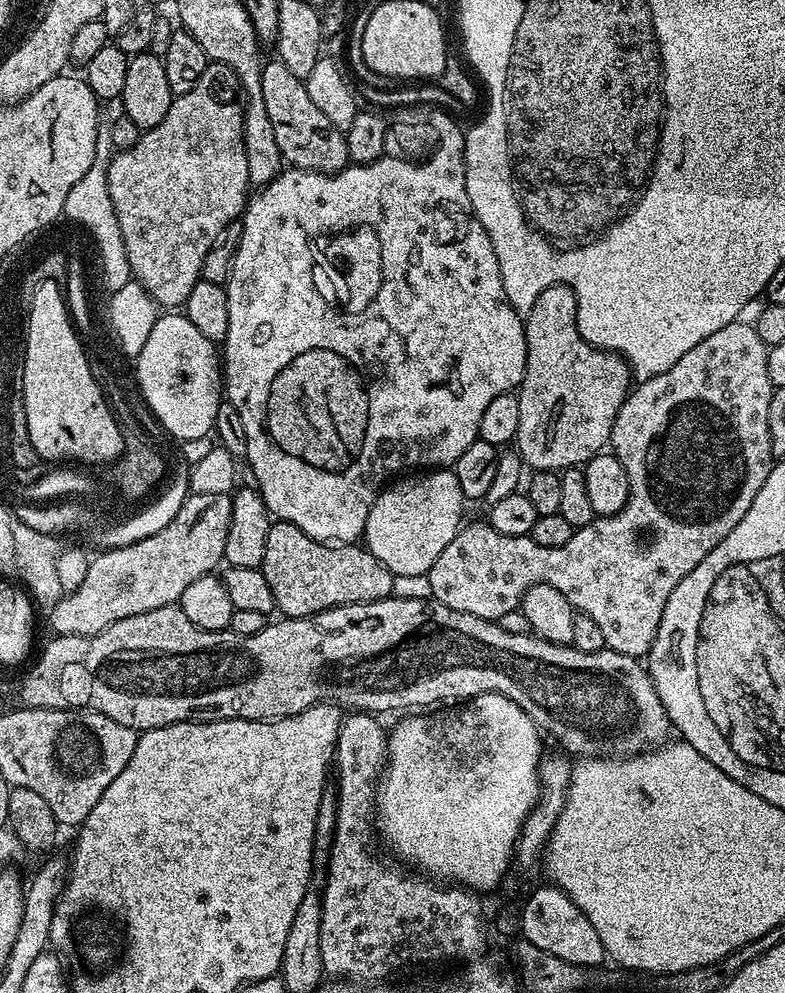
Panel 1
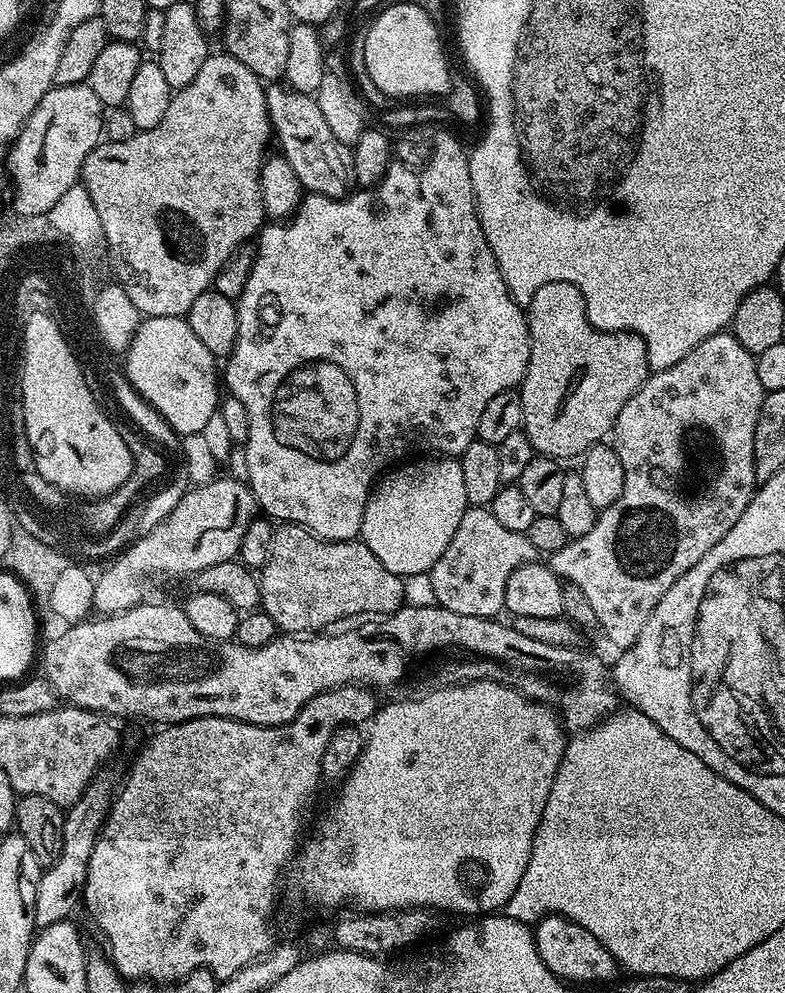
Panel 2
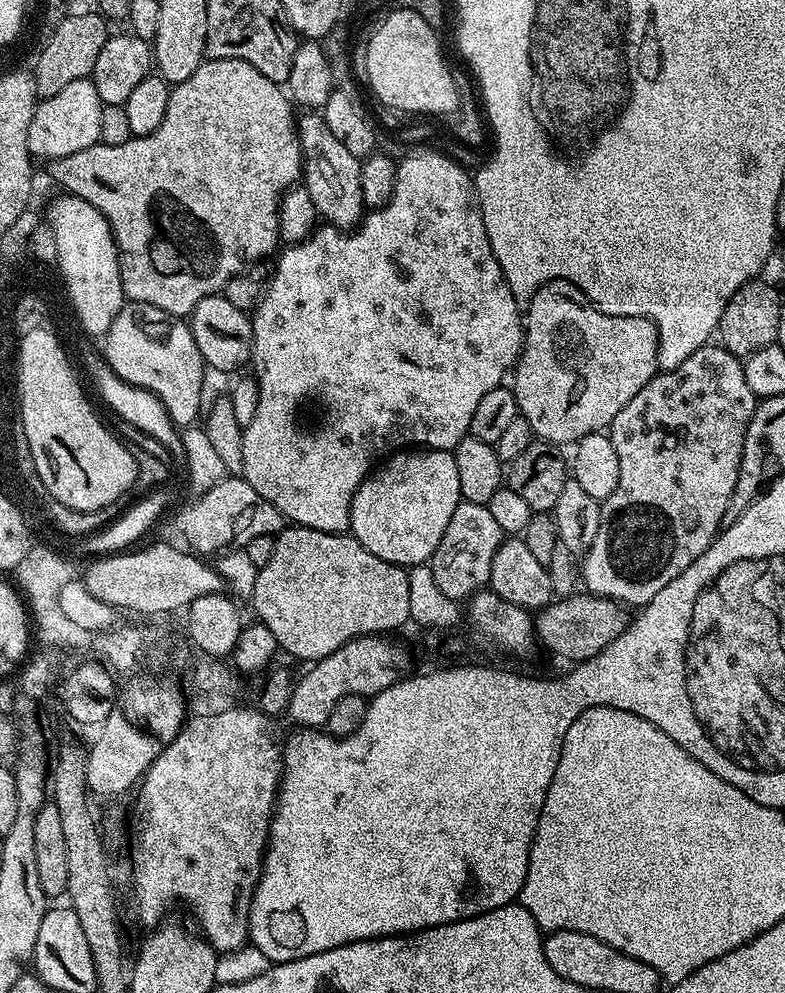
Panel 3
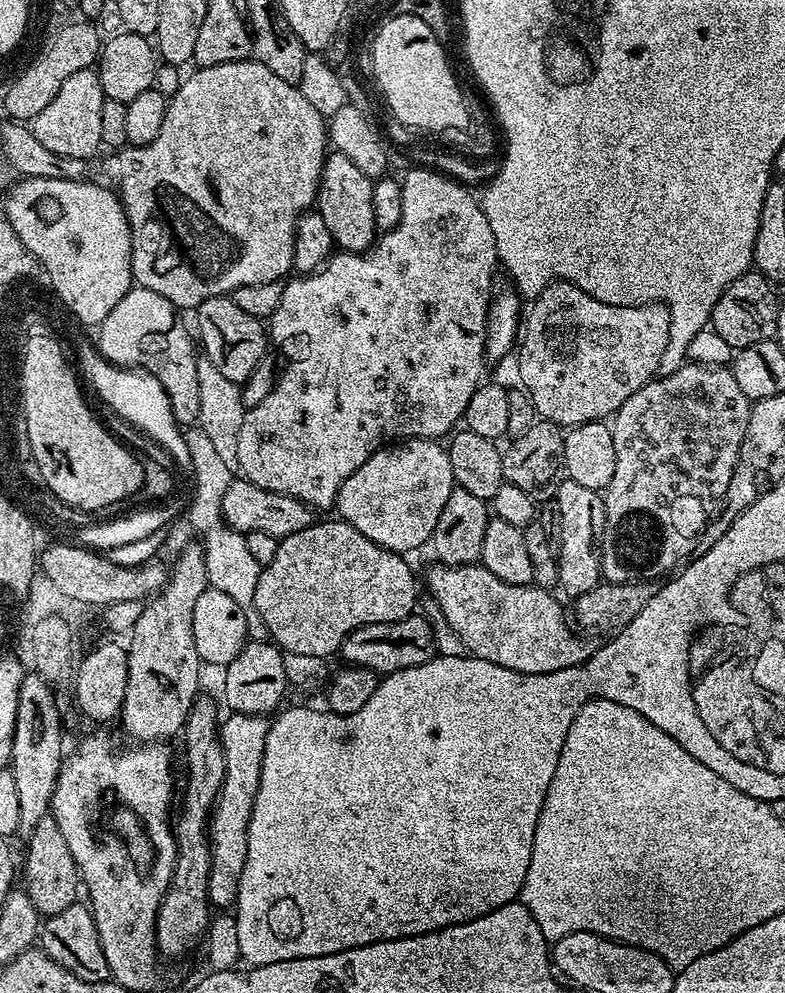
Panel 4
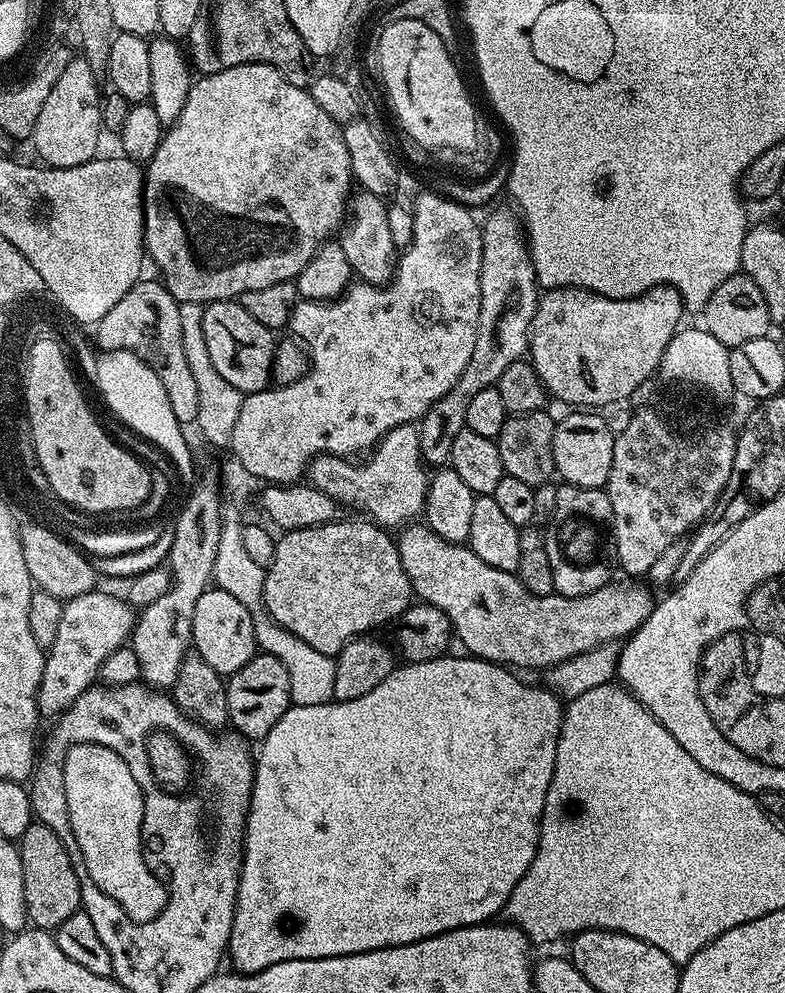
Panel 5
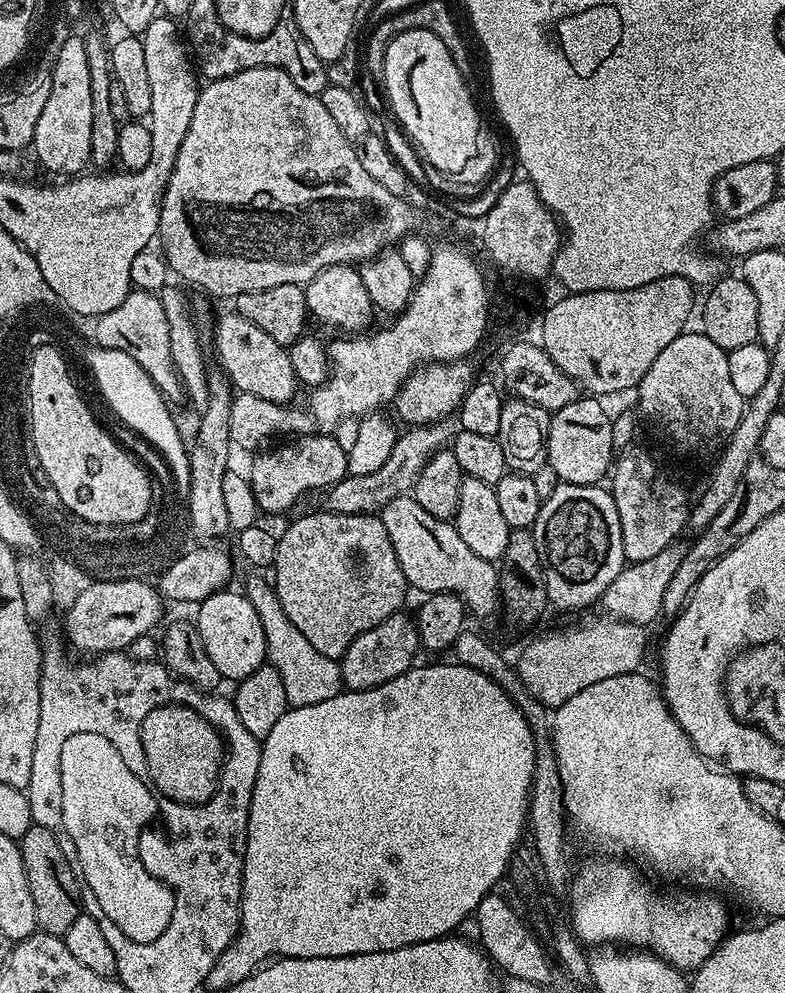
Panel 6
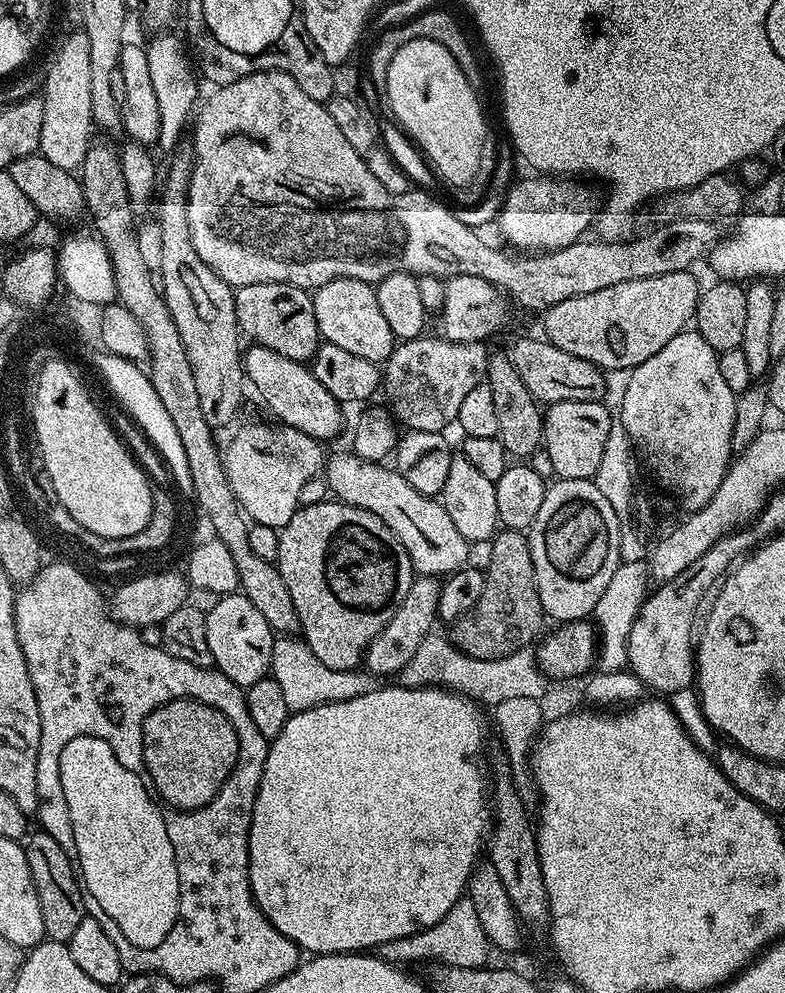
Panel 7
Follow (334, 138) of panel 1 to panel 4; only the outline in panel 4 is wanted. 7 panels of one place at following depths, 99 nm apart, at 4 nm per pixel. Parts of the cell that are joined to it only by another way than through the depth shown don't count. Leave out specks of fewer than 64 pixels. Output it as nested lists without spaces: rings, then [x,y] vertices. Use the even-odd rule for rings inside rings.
[[[335,150],[324,157],[324,169],[320,175],[320,189],[316,195],[315,207],[320,212],[326,227],[332,235],[333,245],[346,252],[367,252],[378,239],[378,229],[374,222],[374,181],[346,154]]]

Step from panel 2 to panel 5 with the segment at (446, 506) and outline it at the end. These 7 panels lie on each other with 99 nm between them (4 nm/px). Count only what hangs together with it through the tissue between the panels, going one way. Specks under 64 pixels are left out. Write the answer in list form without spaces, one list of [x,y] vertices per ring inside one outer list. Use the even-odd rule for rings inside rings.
[[[403,424],[394,430],[371,449],[372,460],[365,464],[351,464],[351,459],[343,456],[313,456],[307,469],[306,480],[312,487],[322,490],[322,494],[330,494],[337,505],[349,504],[357,508],[357,513],[371,519],[372,523],[379,524],[385,530],[403,529],[413,523],[424,511],[425,499],[428,496],[428,482],[430,474],[421,454],[421,440],[419,427],[416,424]]]

